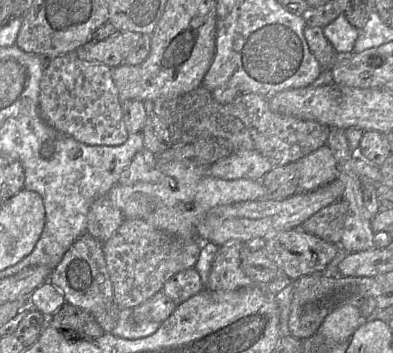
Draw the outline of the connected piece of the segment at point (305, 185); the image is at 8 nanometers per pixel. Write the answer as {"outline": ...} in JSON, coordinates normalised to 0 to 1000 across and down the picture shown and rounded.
{"outline":[[[824,411],[756,456],[758,544],[796,541],[850,513],[860,499],[855,450]]]}

